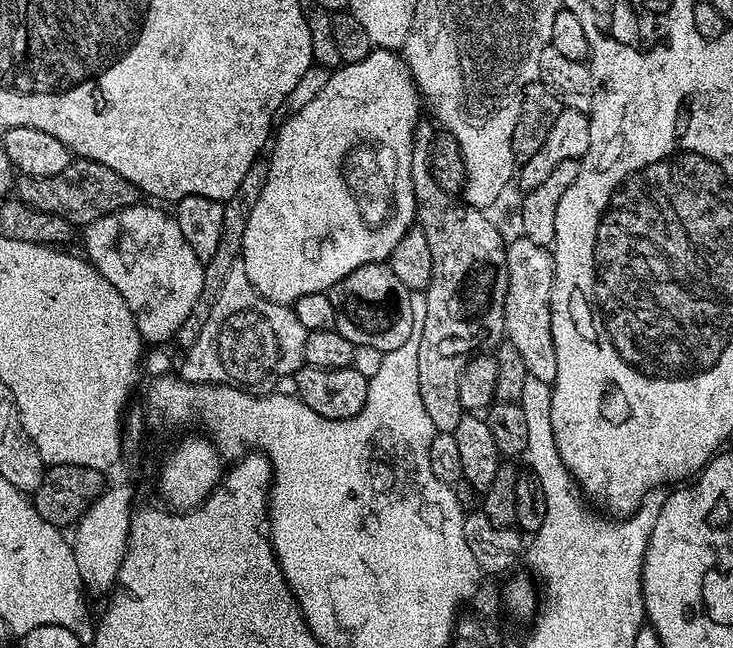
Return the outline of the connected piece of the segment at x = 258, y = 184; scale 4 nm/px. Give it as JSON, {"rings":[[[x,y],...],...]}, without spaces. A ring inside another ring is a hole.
{"rings":[[[261,158],[255,160],[250,166],[246,178],[242,178],[242,186],[238,186],[235,194],[224,204],[224,213],[222,214],[222,239],[218,241],[218,250],[214,250],[214,258],[210,258],[204,264],[205,285],[202,286],[201,296],[198,298],[193,312],[185,320],[184,328],[187,330],[177,332],[174,337],[175,343],[178,342],[181,344],[181,349],[187,350],[190,346],[194,346],[196,333],[202,330],[206,318],[210,318],[210,310],[214,306],[218,290],[222,290],[222,282],[226,282],[226,274],[230,274],[230,266],[234,266],[234,262],[240,255],[242,234],[246,234],[246,218],[250,214],[254,202],[258,202],[258,194],[262,194],[262,186],[266,186],[267,177],[267,159]]]}

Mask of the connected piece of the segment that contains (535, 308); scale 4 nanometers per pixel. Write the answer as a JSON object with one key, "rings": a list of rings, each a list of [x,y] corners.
{"rings":[[[517,238],[506,247],[508,289],[504,335],[522,353],[522,362],[526,362],[528,374],[538,378],[538,382],[550,385],[558,374],[558,354],[554,354],[554,334],[550,322],[555,269],[553,253],[548,248],[538,246],[538,242]]]}

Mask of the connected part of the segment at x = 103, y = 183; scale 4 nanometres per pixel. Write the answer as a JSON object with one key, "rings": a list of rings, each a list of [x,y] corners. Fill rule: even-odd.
{"rings":[[[73,159],[59,174],[49,176],[17,175],[14,180],[14,196],[26,206],[34,206],[34,210],[42,210],[46,214],[58,214],[58,218],[67,220],[73,226],[85,226],[104,215],[114,214],[124,207],[137,203],[138,190],[122,174],[110,170],[110,166],[102,166],[102,162]]]}

